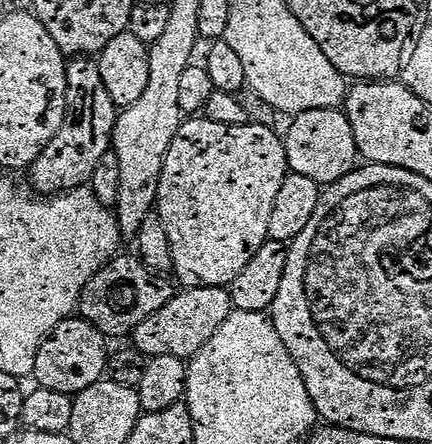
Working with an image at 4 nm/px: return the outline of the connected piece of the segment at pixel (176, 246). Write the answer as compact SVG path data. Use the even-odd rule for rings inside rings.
M191 117L180 126L174 141L169 145L169 153L165 157L163 172L159 178L159 197L157 200L157 216L163 222L163 231L167 234L167 243L171 246L171 263L175 266L174 278L188 287L221 287L226 288L239 276L241 269L253 261L253 257L269 239L269 217L273 213L273 205L277 201L277 193L281 193L281 185L287 179L287 145L275 131L270 131L263 123L248 121L241 125L221 125L209 121L206 117Z

